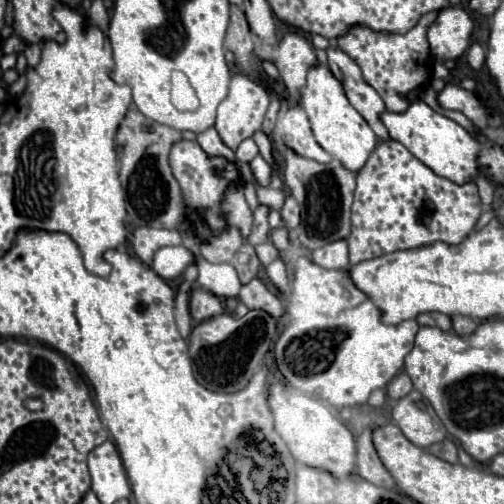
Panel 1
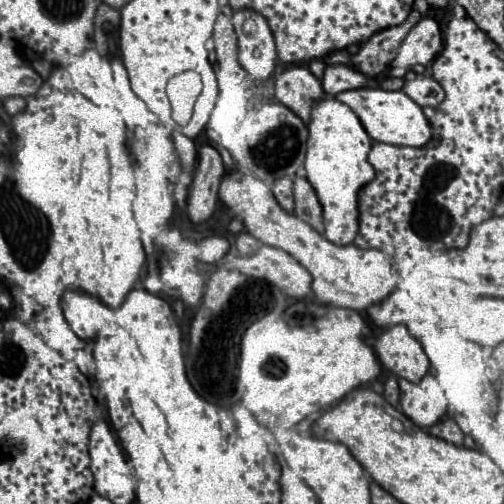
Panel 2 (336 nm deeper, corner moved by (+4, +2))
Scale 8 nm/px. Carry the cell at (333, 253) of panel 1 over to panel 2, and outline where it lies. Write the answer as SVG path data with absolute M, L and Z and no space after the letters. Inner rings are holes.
M333 96L315 100L311 106L309 120L309 140L307 140L307 158L305 170L307 180L317 192L317 198L323 206L325 238L337 246L353 244L359 230L357 224L357 192L361 186L375 178L373 166L367 162L371 150L371 138L363 128L357 114L339 102Z

